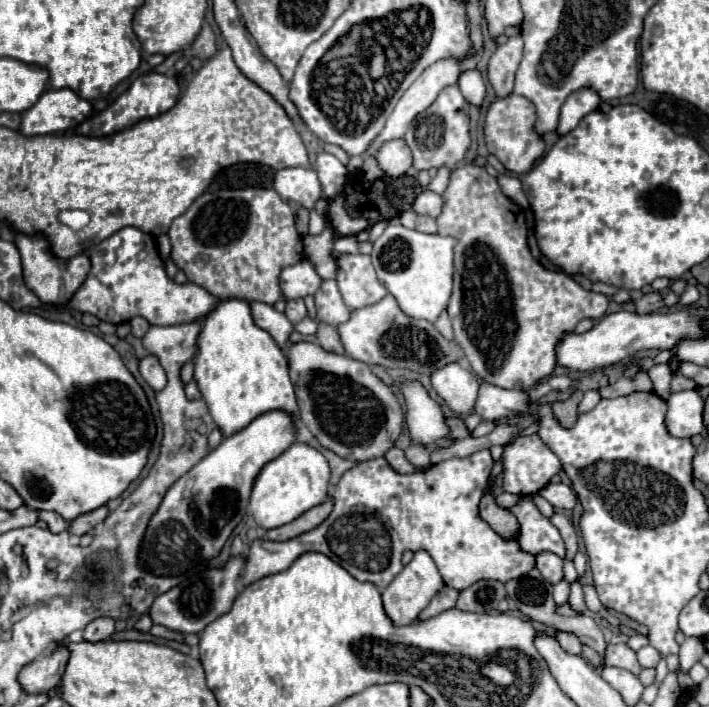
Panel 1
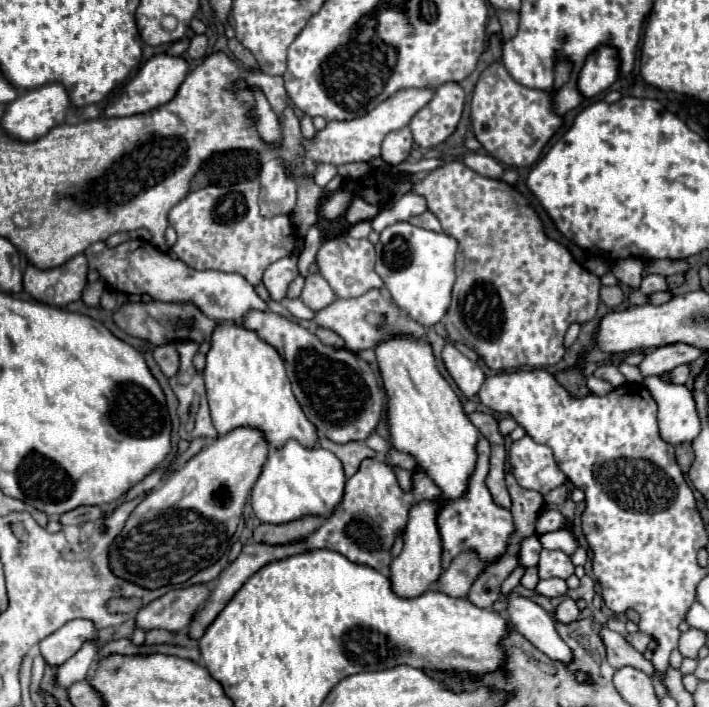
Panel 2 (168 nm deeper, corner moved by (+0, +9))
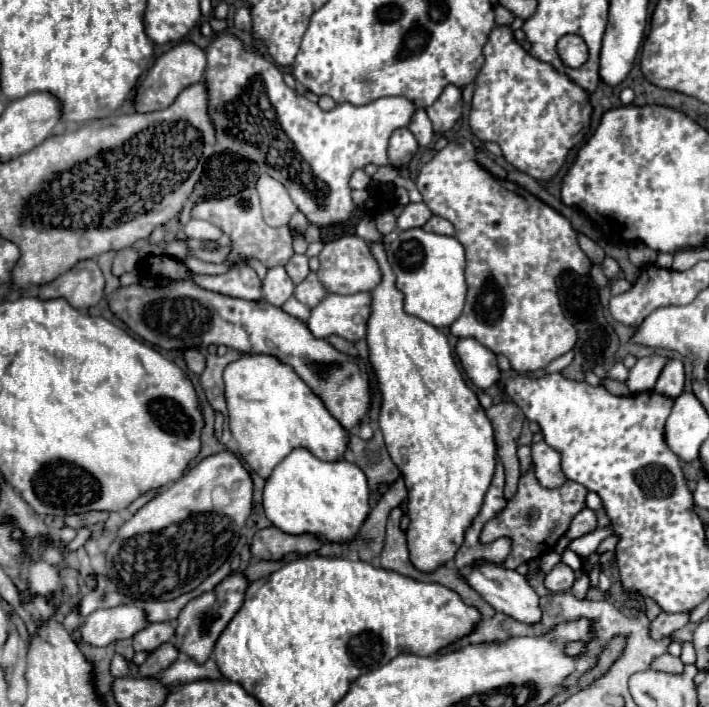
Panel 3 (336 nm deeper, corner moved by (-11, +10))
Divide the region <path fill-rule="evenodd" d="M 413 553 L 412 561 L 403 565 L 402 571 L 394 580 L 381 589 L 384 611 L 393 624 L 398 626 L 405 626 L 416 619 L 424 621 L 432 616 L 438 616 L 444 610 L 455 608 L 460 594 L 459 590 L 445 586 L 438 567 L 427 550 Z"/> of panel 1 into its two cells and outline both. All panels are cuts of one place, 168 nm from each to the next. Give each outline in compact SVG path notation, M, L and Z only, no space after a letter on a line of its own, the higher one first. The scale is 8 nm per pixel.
M418 550L409 564L403 565L402 571L383 589L381 589L381 600L383 601L384 611L392 620L393 624L405 626L413 620L418 619L418 615L430 600L445 586L438 567L428 554L427 550Z
M443 586L439 592L430 600L430 603L420 614L419 620L427 620L432 616L438 616L444 612L444 610L452 609L456 607L460 591L455 588L449 588L449 586Z

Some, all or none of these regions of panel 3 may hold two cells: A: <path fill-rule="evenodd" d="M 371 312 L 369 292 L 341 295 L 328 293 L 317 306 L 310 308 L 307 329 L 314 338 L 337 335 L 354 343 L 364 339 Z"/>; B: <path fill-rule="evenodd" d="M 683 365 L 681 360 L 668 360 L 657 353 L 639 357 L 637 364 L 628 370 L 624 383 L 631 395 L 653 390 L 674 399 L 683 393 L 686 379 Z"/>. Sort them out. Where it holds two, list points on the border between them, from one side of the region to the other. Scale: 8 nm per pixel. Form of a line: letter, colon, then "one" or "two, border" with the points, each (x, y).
A: one
B: two, border (668, 360), (660, 369), (652, 389)

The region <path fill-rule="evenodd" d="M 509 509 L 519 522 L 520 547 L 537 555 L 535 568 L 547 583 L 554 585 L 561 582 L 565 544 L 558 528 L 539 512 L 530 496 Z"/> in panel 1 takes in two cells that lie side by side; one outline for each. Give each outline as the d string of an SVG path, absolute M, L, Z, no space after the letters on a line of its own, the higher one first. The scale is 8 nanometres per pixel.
M530 496L509 509L519 522L519 544L524 551L534 555L552 552L565 559L565 544L560 531L539 512Z
M543 552L540 555L537 555L536 566L539 570L540 575L547 581L549 584L557 584L563 579L563 563L564 559L557 556L552 552Z

